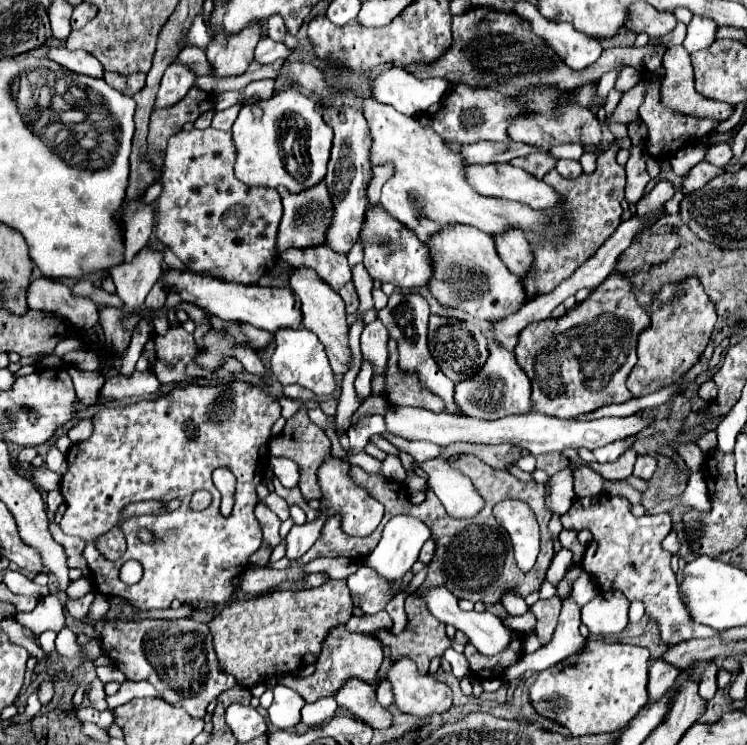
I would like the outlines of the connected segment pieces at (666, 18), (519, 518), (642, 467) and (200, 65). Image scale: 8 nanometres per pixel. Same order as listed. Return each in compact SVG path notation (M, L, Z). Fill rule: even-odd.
M636 2L628 8L624 26L636 34L646 32L648 36L664 36L674 30L676 16L672 12L654 10L654 6L648 6L646 2Z
M502 500L494 506L494 516L512 540L518 566L530 570L540 552L540 529L533 512L520 500Z
M638 456L636 466L634 466L634 476L638 478L650 478L656 470L656 460L650 456Z
M186 46L178 60L176 62L184 62L186 66L192 66L194 74L198 76L204 76L204 74L212 74L212 66L208 64L208 58L206 58L206 50L204 48L198 48L198 46Z

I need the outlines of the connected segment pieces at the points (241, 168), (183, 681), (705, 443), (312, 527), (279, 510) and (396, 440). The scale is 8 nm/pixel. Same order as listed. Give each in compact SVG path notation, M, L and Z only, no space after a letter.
M286 88L268 100L244 104L232 126L232 140L236 146L234 174L238 180L248 186L268 188L284 184L298 194L324 178L332 128L322 120L322 114L308 96L298 92L298 88Z
M140 620L106 622L100 632L104 652L126 680L146 680L154 684L166 702L182 702L194 718L204 718L212 700L236 684L236 678L220 670L212 646L208 624L196 620Z
M715 430L708 431L699 440L697 440L697 444L699 445L702 452L704 452L705 455L708 455L708 452L716 448L717 445L716 431Z
M324 502L320 506L322 510L322 516L310 524L304 524L302 528L292 528L288 538L286 538L286 558L290 560L296 560L296 558L302 558L302 554L306 554L310 550L310 546L316 542L318 534L320 534L320 528L322 524L328 520L328 514L324 510Z
M272 492L272 494L270 494L268 498L264 498L262 502L264 502L264 504L266 504L266 506L268 506L268 508L282 520L282 522L288 518L288 504L286 504L278 494Z
M387 432L381 436L395 445L399 451L410 454L417 464L438 458L442 452L442 447L428 441L408 441Z

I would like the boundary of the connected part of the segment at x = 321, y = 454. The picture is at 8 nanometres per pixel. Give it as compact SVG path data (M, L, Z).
M298 410L284 426L282 434L272 438L270 442L270 456L284 456L284 458L290 458L298 464L300 468L300 482L298 482L298 488L302 490L302 496L306 500L312 500L312 498L318 498L320 500L320 488L318 488L318 482L316 482L316 470L320 468L320 464L324 462L324 458L330 454L330 440L328 436L324 434L324 430L312 422L308 422L308 416L306 416L306 410Z

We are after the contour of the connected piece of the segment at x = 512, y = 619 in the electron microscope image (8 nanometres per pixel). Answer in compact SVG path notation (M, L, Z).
M528 610L528 614L524 614L524 616L504 614L504 616L498 616L498 618L502 620L502 624L504 624L506 628L512 628L512 630L522 632L522 634L530 634L530 632L534 630L534 626L536 626L536 617L530 610Z

